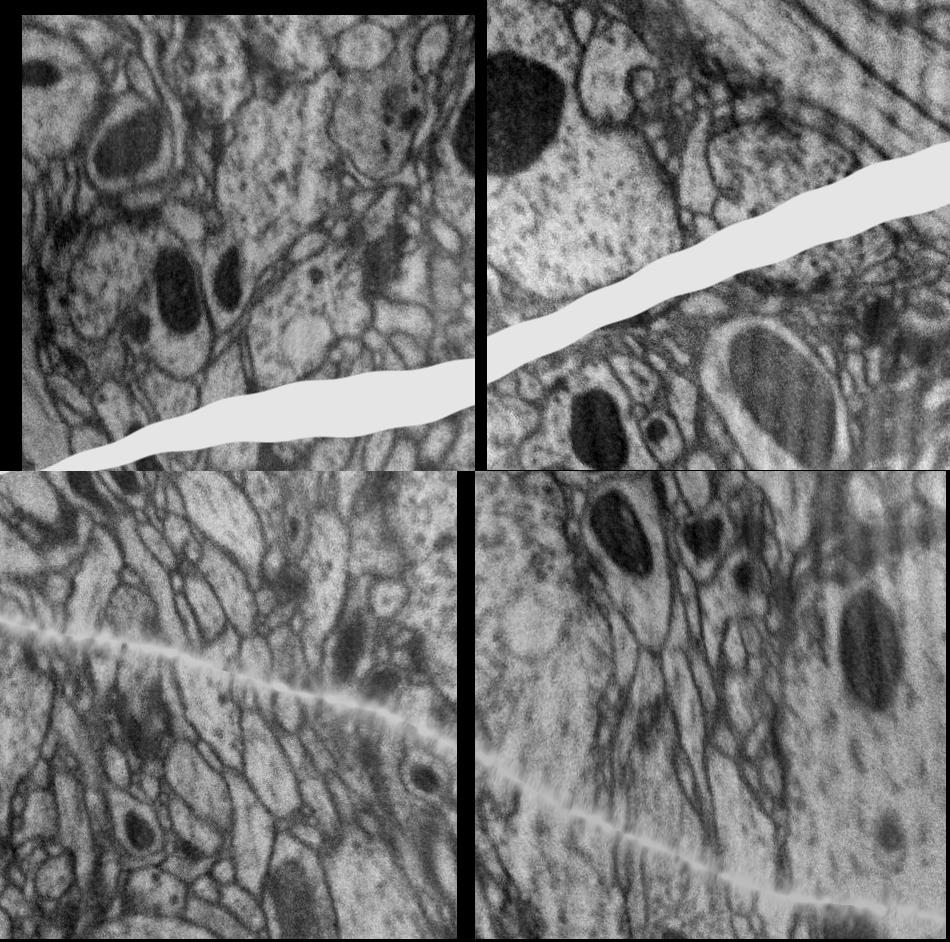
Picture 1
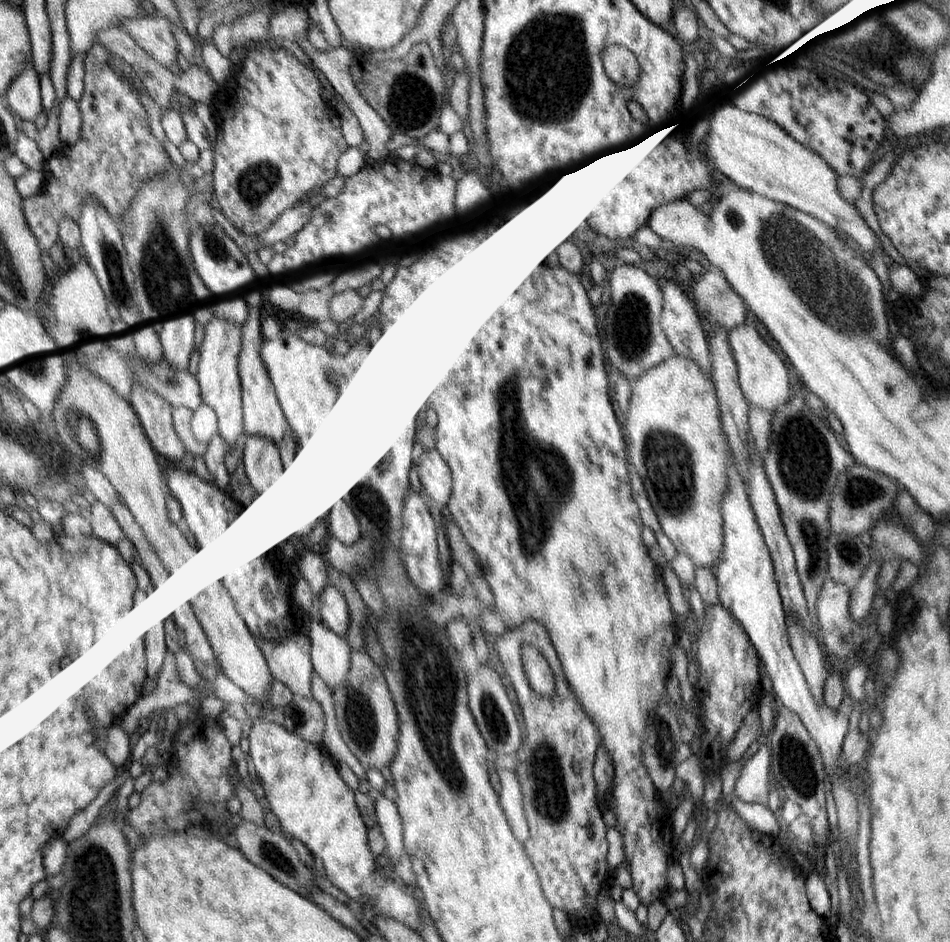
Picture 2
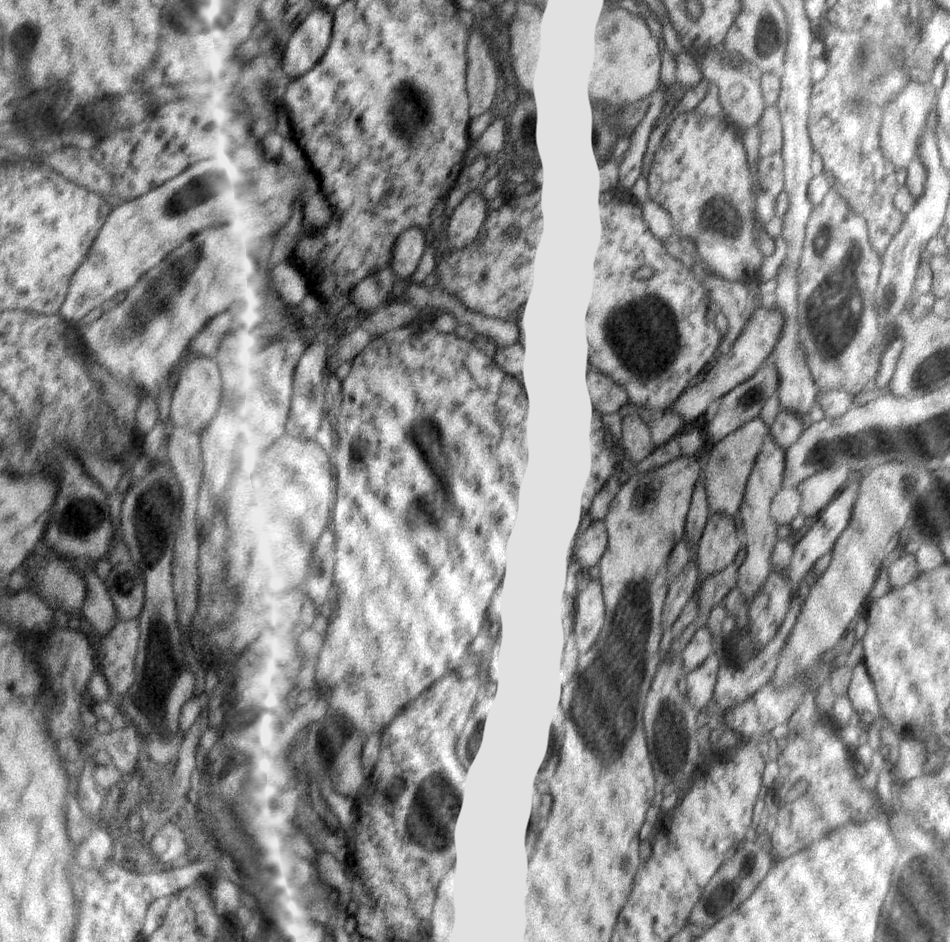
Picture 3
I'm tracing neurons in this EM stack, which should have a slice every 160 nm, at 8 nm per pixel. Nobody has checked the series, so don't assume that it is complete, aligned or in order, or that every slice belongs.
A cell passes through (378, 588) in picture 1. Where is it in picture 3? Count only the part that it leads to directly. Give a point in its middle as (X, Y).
(591, 545)

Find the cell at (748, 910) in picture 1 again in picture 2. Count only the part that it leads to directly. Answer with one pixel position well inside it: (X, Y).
(753, 783)

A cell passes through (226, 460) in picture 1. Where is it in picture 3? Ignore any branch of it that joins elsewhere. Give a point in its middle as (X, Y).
(759, 537)

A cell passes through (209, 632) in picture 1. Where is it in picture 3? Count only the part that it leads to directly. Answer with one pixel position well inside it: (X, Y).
(719, 545)

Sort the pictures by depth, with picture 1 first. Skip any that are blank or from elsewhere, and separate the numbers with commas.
1, 2, 3

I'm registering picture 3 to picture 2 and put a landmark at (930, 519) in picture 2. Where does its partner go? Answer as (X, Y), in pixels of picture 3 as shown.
(36, 546)

